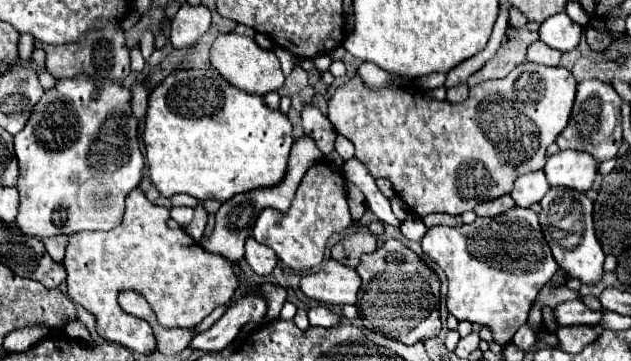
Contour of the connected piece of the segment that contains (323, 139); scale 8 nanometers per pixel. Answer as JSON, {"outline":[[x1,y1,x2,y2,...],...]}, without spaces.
{"outline":[[305,105,301,119,303,119,305,133,309,133,315,139,315,143,323,151,323,155,329,155,333,151,335,137,337,137,331,121,315,105]]}

